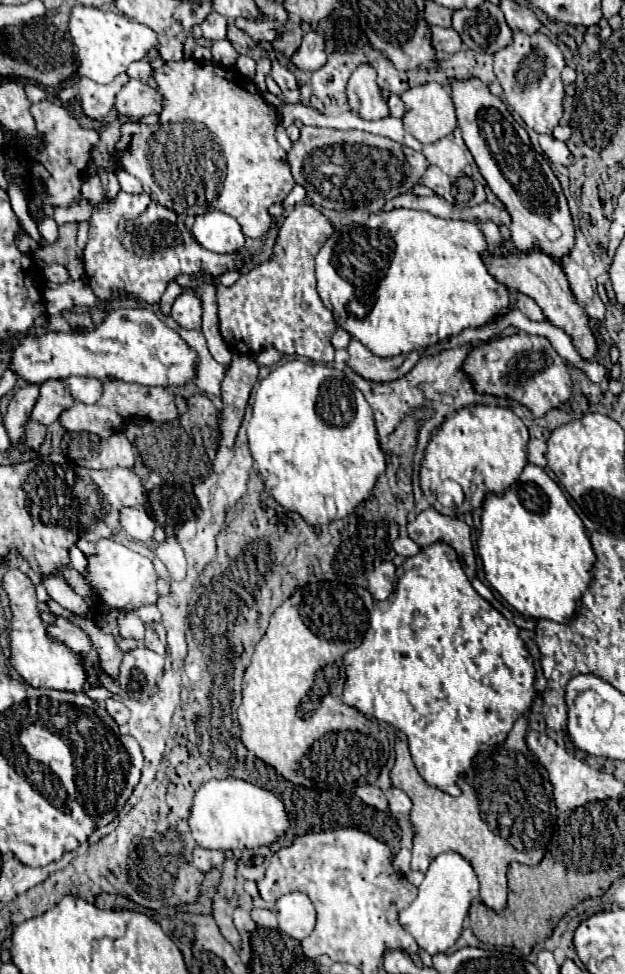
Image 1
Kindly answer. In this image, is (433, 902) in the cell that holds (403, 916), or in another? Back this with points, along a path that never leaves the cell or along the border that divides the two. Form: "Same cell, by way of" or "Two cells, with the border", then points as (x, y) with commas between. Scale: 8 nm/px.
Same cell, by way of (417, 916)

